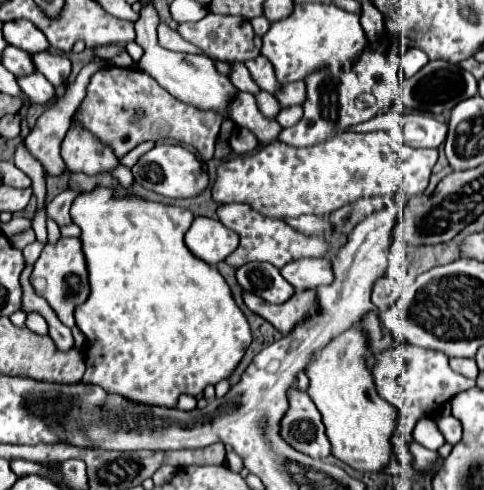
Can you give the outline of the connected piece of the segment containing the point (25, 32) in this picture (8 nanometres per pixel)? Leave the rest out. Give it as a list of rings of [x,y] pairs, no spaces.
[[[7,21],[3,23],[3,37],[9,45],[15,45],[27,53],[39,53],[49,49],[45,35],[29,21]]]

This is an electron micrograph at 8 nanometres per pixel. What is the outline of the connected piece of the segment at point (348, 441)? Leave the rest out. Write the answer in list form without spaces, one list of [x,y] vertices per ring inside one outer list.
[[[349,329],[349,331],[341,333],[339,337],[331,339],[325,347],[321,347],[319,351],[313,353],[309,365],[305,367],[305,373],[309,377],[307,393],[323,417],[327,437],[333,445],[333,455],[357,471],[381,471],[391,461],[389,439],[391,439],[393,427],[397,423],[397,409],[391,403],[385,403],[385,399],[381,399],[377,395],[373,375],[367,367],[367,359],[365,359],[367,355],[369,355],[367,335],[359,329]]]

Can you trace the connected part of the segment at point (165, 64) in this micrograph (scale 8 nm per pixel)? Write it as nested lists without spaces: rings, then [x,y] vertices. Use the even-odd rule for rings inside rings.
[[[143,5],[141,13],[139,13],[139,21],[135,23],[135,31],[137,31],[137,43],[143,47],[143,57],[141,57],[141,69],[145,73],[149,73],[163,89],[167,89],[171,95],[175,95],[181,101],[193,103],[195,107],[201,109],[215,109],[227,115],[227,103],[229,99],[237,93],[237,89],[229,83],[227,75],[219,75],[215,71],[215,63],[209,57],[203,55],[185,55],[185,53],[173,53],[169,49],[163,49],[157,43],[157,26],[159,25],[159,17],[157,11],[153,9],[153,5]]]

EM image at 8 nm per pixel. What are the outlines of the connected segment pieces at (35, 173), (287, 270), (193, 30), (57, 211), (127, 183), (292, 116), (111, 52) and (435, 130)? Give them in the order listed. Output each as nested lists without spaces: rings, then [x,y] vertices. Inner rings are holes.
[[[21,143],[17,149],[15,149],[15,157],[13,157],[13,163],[31,177],[33,181],[33,189],[35,189],[35,195],[39,199],[39,209],[43,207],[43,201],[45,201],[45,183],[43,183],[43,167],[41,163],[27,151],[27,147]]]
[[[299,259],[281,269],[295,291],[309,291],[333,283],[333,267],[327,259]]]
[[[209,13],[197,23],[183,23],[177,29],[181,37],[197,47],[201,47],[205,53],[213,55],[219,61],[249,61],[255,59],[261,53],[261,37],[255,35],[249,21],[233,15],[215,15]]]
[[[63,191],[61,195],[57,195],[49,205],[47,205],[47,215],[59,225],[69,225],[71,223],[71,217],[69,217],[69,207],[71,203],[75,201],[75,197],[79,195],[79,191]]]
[[[119,163],[119,165],[113,169],[111,174],[113,174],[112,176],[114,176],[119,181],[122,187],[125,189],[131,188],[134,178],[130,168],[127,168]]]
[[[299,105],[283,107],[283,109],[277,113],[277,123],[279,123],[281,127],[291,127],[291,125],[295,125],[301,117],[303,117],[303,109],[301,109]]]
[[[105,45],[105,47],[95,47],[93,49],[93,55],[99,57],[99,59],[111,59],[115,57],[119,51],[125,51],[123,47],[117,47],[117,45]]]
[[[419,113],[405,115],[403,137],[405,137],[405,145],[409,147],[417,147],[417,149],[439,147],[445,141],[445,131],[447,125],[439,123],[429,115],[419,115]]]

